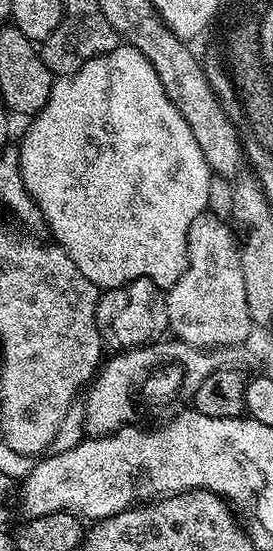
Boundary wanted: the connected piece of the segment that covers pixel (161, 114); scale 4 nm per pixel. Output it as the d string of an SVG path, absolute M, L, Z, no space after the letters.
M117 44L110 52L86 60L86 64L73 74L57 77L52 84L50 100L46 100L44 107L29 122L32 123L24 139L18 143L22 184L26 184L26 192L30 192L35 209L40 209L49 232L53 234L49 235L68 253L70 260L78 264L82 276L104 290L127 286L139 278L149 278L161 288L173 286L188 266L188 229L194 224L194 216L208 210L210 180L214 175L206 164L206 156L202 156L202 148L198 148L198 140L194 140L194 132L190 132L190 124L186 124L182 112L174 108L170 96L166 96L166 88L162 88L162 80L158 80L158 72L154 72L150 60L146 60L138 48Z

